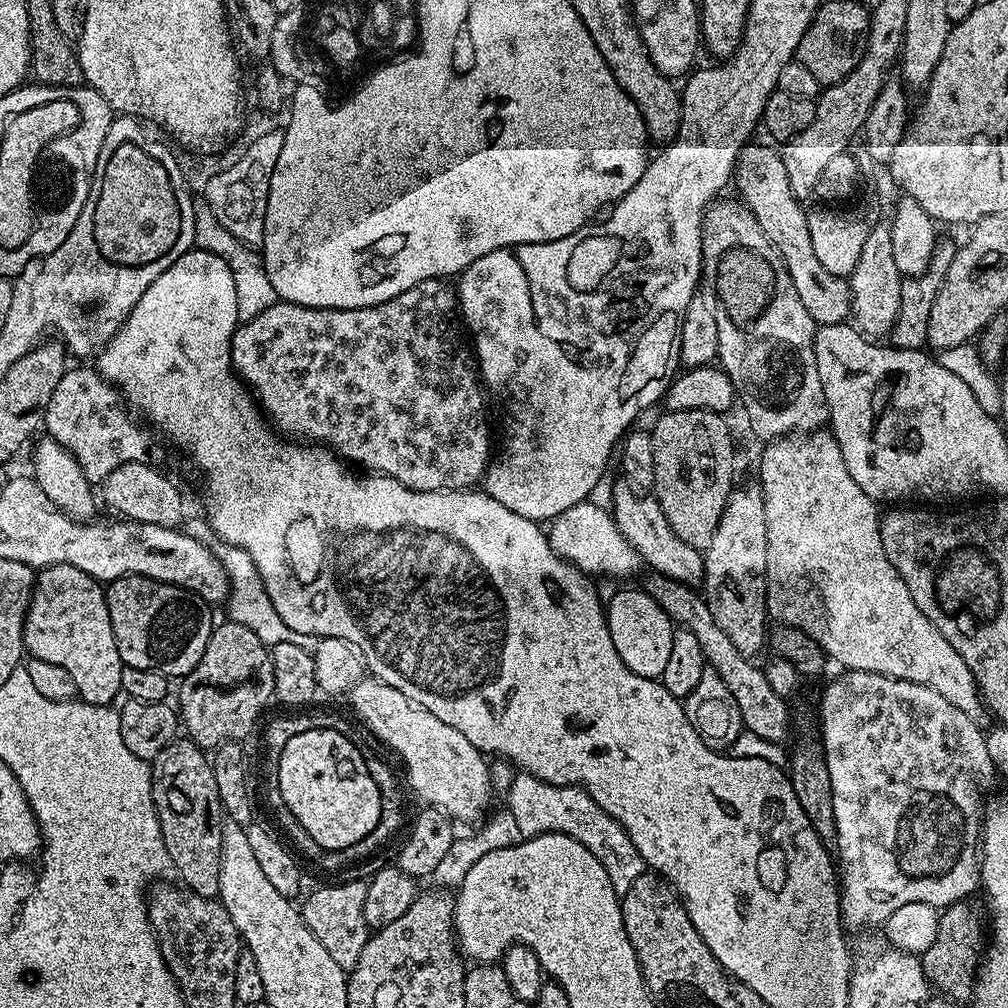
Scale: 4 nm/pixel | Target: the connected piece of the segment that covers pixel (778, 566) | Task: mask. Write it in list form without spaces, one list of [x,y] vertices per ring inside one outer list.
[[[816,430],[811,434],[789,434],[771,441],[765,448],[768,449],[760,456],[758,487],[761,494],[764,495],[764,509],[766,510],[766,576],[768,578],[769,617],[781,625],[797,628],[799,632],[810,634],[810,638],[814,638],[818,642],[818,646],[822,646],[825,655],[831,661],[833,659],[838,662],[839,667],[847,671],[882,673],[883,676],[892,676],[896,680],[909,680],[915,684],[921,684],[942,694],[942,698],[946,698],[946,702],[950,702],[950,706],[958,706],[958,710],[962,710],[962,714],[980,718],[980,715],[986,712],[986,708],[982,703],[980,689],[976,687],[974,674],[966,666],[960,652],[954,650],[950,646],[950,642],[946,642],[946,638],[942,638],[940,631],[926,618],[926,614],[922,614],[922,610],[918,610],[918,606],[914,606],[914,598],[910,598],[910,590],[906,590],[902,578],[894,570],[894,566],[882,546],[880,516],[878,511],[876,512],[877,501],[868,497],[862,487],[858,486],[854,478],[850,476],[846,462],[843,461],[842,450],[839,449],[839,444],[832,432]]]

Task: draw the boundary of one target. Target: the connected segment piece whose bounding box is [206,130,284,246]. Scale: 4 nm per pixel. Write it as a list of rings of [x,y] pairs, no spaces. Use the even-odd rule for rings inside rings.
[[[280,130],[258,137],[253,144],[247,145],[242,158],[230,170],[210,180],[206,193],[207,207],[212,210],[218,222],[244,244],[255,245],[263,237],[270,178],[274,174],[278,154],[282,154],[283,141],[284,133]]]

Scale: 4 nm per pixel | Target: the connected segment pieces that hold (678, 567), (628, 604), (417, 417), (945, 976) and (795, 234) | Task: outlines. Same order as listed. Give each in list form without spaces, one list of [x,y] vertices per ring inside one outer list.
[[[623,482],[612,485],[613,502],[610,507],[612,521],[618,526],[622,538],[634,546],[645,565],[652,567],[653,573],[666,576],[669,580],[677,580],[685,586],[696,586],[704,578],[704,552],[690,546],[674,534],[670,522],[666,522],[666,514],[662,514],[662,506],[656,501],[655,495],[641,494],[630,490]]]
[[[624,588],[613,594],[612,601],[607,601],[606,615],[610,638],[614,638],[614,650],[618,650],[622,662],[626,662],[626,666],[642,678],[654,680],[663,677],[670,658],[674,625],[660,609],[658,601],[647,591]]]
[[[443,279],[427,280],[410,286],[410,290],[390,298],[385,304],[376,304],[372,308],[311,308],[301,304],[277,302],[263,310],[257,317],[250,318],[237,327],[232,336],[233,369],[245,385],[259,397],[271,423],[281,433],[297,432],[298,435],[305,436],[305,438],[300,437],[305,441],[327,442],[345,461],[354,460],[366,467],[364,469],[369,473],[392,476],[408,488],[419,492],[471,489],[481,483],[484,470],[490,463],[488,447],[491,446],[492,440],[488,437],[488,416],[484,413],[486,392],[482,387],[469,337],[462,327],[462,317],[458,311],[458,292],[453,285],[451,288],[448,284],[451,283]]]
[[[968,902],[950,904],[939,913],[934,942],[922,955],[924,972],[939,995],[953,1002],[972,1000],[972,990],[976,987],[976,973],[982,963],[981,936],[980,916]]]
[[[749,143],[740,153],[738,167],[734,172],[734,185],[740,193],[739,199],[754,214],[758,226],[784,259],[786,270],[810,314],[813,325],[842,324],[849,319],[852,311],[852,290],[849,281],[842,276],[830,274],[814,254],[814,242],[810,242],[809,213],[790,190],[790,178],[786,178],[786,166],[779,151],[764,144]]]

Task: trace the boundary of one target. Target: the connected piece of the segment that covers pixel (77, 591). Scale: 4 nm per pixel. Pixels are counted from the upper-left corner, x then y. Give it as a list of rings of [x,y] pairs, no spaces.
[[[52,564],[39,569],[32,589],[32,601],[24,616],[24,646],[27,655],[34,660],[54,662],[62,666],[76,683],[76,696],[85,704],[111,705],[112,699],[121,695],[122,665],[118,646],[114,642],[114,630],[110,626],[110,610],[106,606],[105,589],[101,581],[69,564]]]

